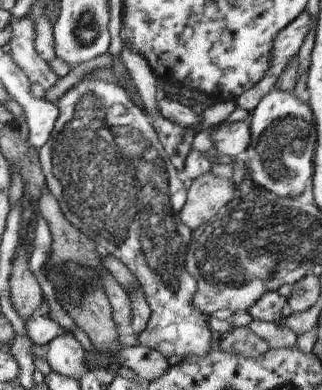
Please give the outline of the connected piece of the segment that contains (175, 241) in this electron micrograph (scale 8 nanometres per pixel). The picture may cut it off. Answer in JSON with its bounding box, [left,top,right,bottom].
[38,74,217,358]

